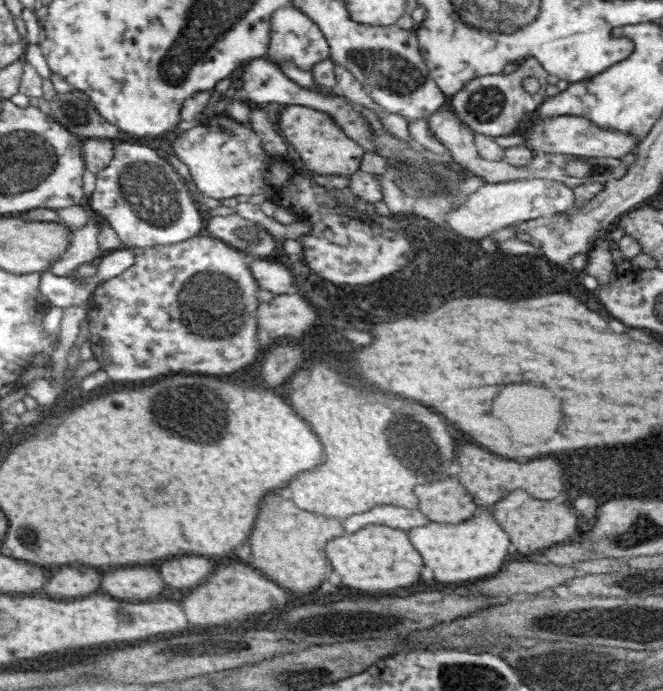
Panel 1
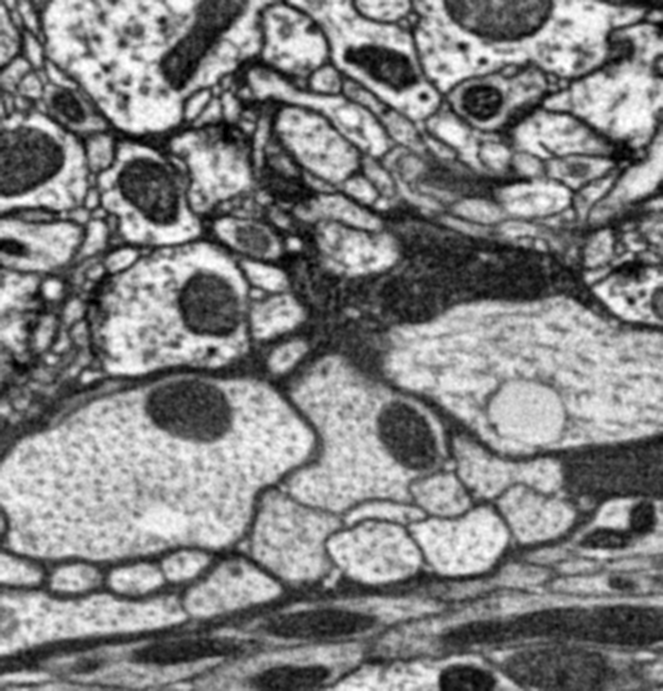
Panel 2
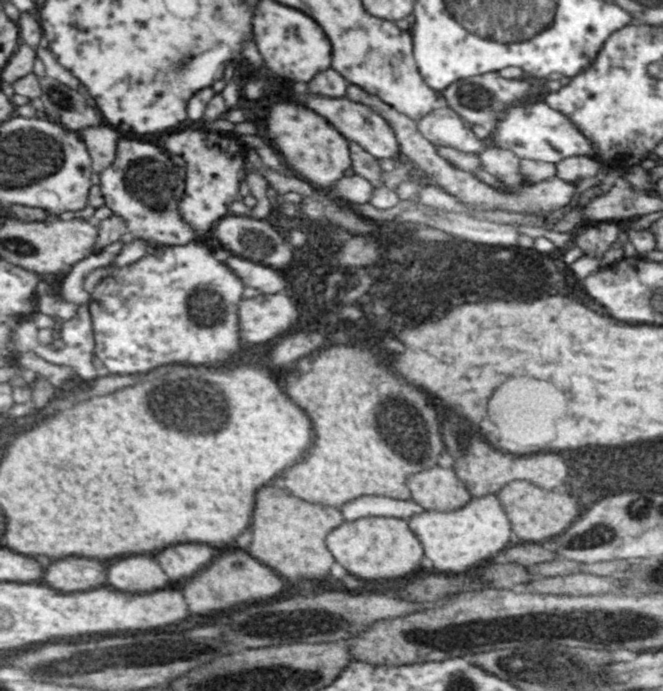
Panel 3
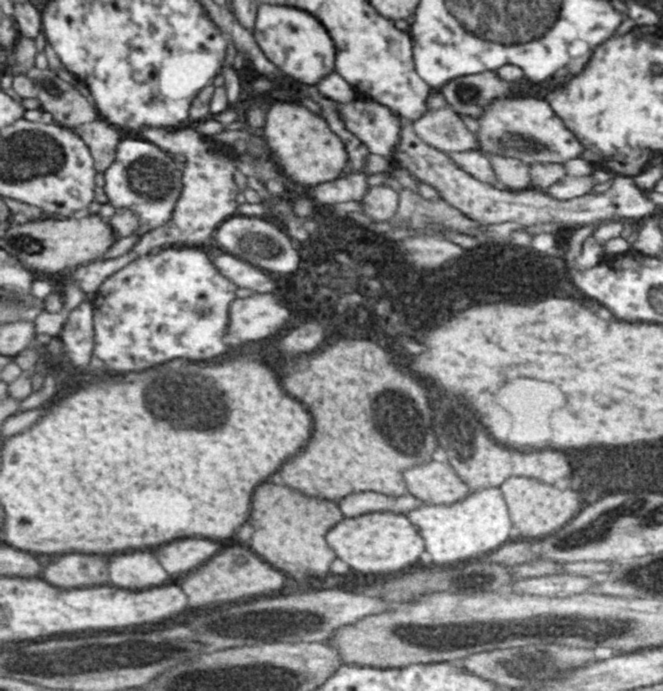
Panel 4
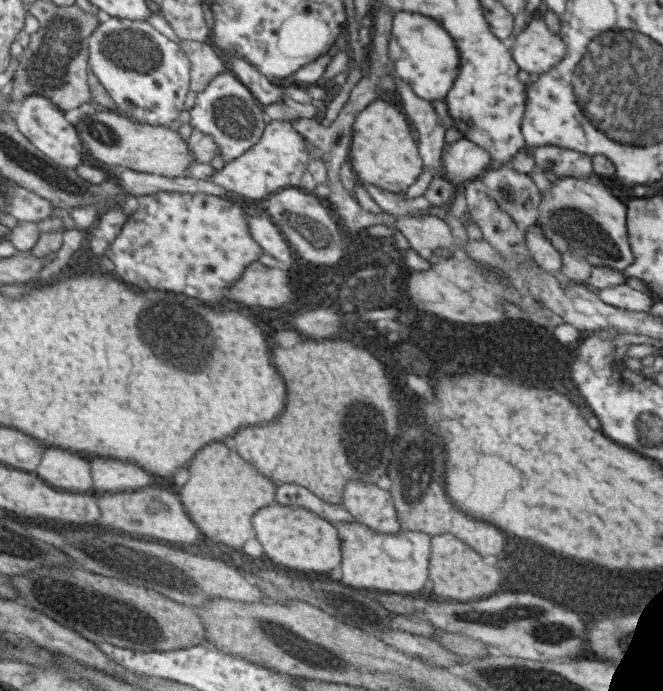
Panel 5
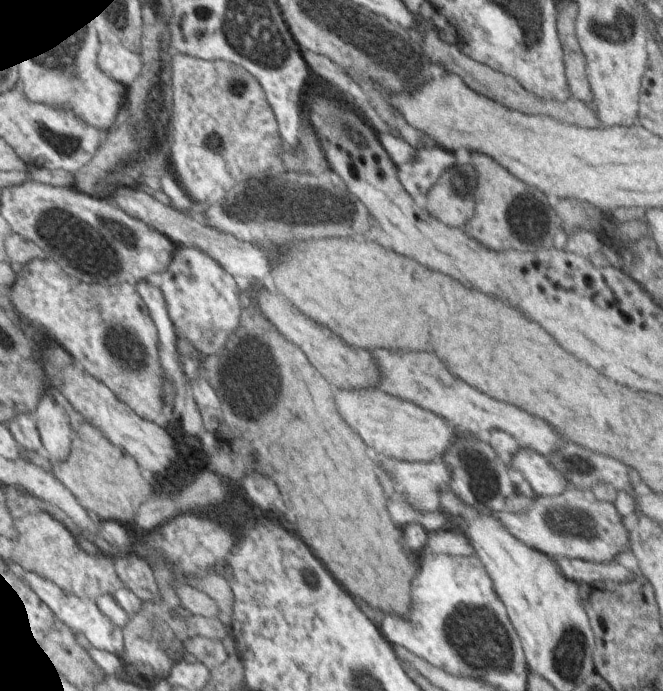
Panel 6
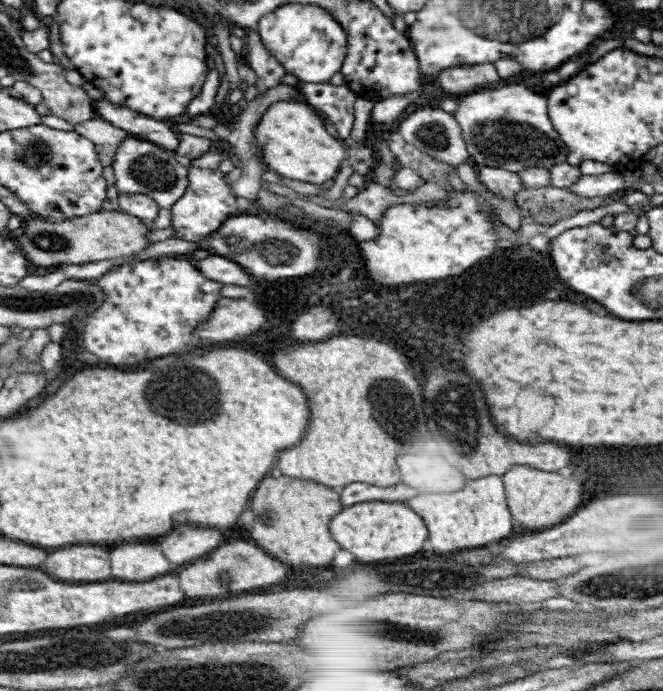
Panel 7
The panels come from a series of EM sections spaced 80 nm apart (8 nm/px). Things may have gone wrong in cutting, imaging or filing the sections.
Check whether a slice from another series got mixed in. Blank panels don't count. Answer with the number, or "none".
6

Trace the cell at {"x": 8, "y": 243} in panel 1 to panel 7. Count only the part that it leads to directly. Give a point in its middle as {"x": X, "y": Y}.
{"x": 107, "y": 235}

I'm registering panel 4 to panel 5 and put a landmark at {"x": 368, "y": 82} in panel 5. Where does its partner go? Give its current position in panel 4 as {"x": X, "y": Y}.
{"x": 260, "y": 89}

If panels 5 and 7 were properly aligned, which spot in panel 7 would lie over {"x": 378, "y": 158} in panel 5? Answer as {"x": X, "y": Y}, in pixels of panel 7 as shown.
{"x": 300, "y": 155}

